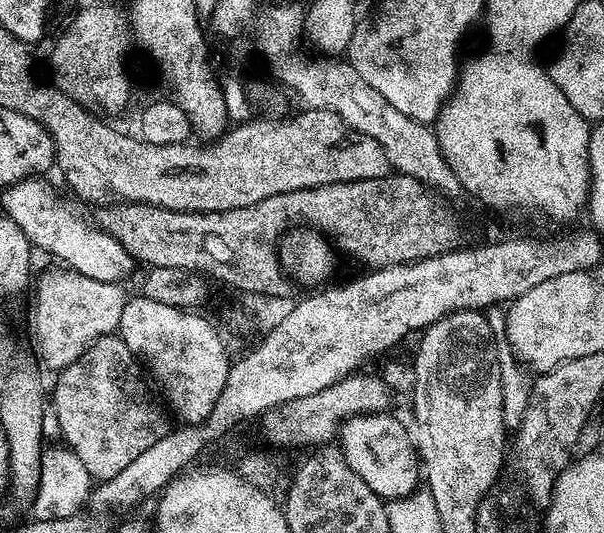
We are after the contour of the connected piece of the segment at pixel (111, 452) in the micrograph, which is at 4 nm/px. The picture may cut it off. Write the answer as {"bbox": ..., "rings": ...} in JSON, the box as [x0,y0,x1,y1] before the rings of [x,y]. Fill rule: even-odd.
{"bbox":[51,335,171,482],"rings":[[[119,335],[100,337],[86,349],[78,361],[56,374],[57,386],[53,389],[51,413],[57,416],[57,425],[65,436],[64,444],[72,449],[75,455],[79,455],[79,459],[83,459],[83,467],[87,467],[90,478],[98,482],[119,475],[123,467],[129,466],[138,455],[143,455],[143,451],[147,451],[151,443],[159,443],[159,439],[163,439],[163,435],[171,428],[170,422],[165,422],[166,410],[162,402],[153,398],[153,393],[149,390],[150,382],[147,377],[145,382],[144,376],[146,377],[146,374],[142,366]]]}

